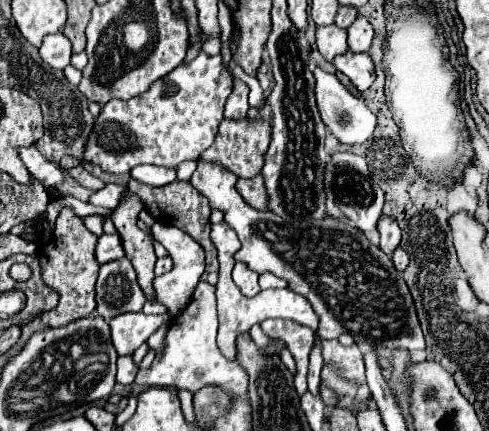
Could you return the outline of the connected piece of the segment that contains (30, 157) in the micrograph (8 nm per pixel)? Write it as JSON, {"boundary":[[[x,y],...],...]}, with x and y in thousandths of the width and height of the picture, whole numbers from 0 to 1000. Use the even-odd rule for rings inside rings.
{"boundary":[[[61,339],[61,343],[45,343],[41,348],[41,367],[45,376],[57,385],[61,404],[90,432],[90,436],[115,436],[123,422],[135,418],[135,394],[127,394],[123,385],[115,385],[110,376],[102,376],[98,367],[90,367],[78,343]]]}

